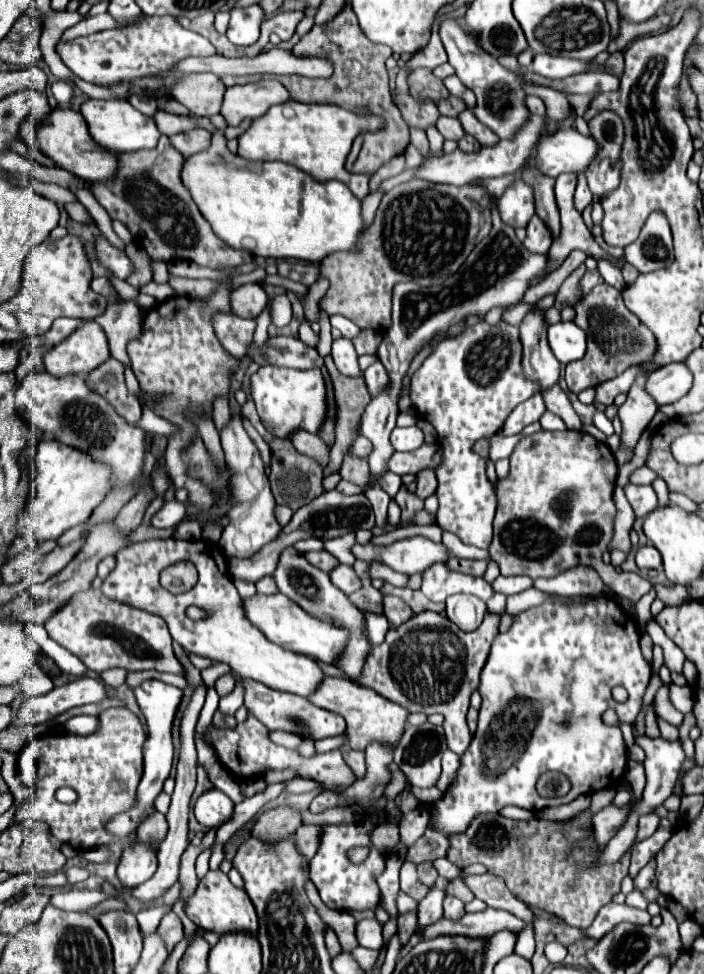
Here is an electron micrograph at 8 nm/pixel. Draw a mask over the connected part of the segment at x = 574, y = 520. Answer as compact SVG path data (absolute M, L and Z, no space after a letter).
M539 430L531 436L525 436L515 452L511 454L511 472L507 480L497 482L497 514L493 522L493 542L489 548L491 560L497 562L503 576L525 574L529 578L549 578L557 576L563 570L569 570L577 564L591 566L599 572L605 586L637 602L643 594L651 590L651 582L637 573L615 572L613 566L603 564L601 556L609 548L613 538L613 520L615 520L615 504L613 504L613 488L617 478L617 464L613 452L605 442L595 440L593 436L579 430L563 430L563 432L547 432Z

